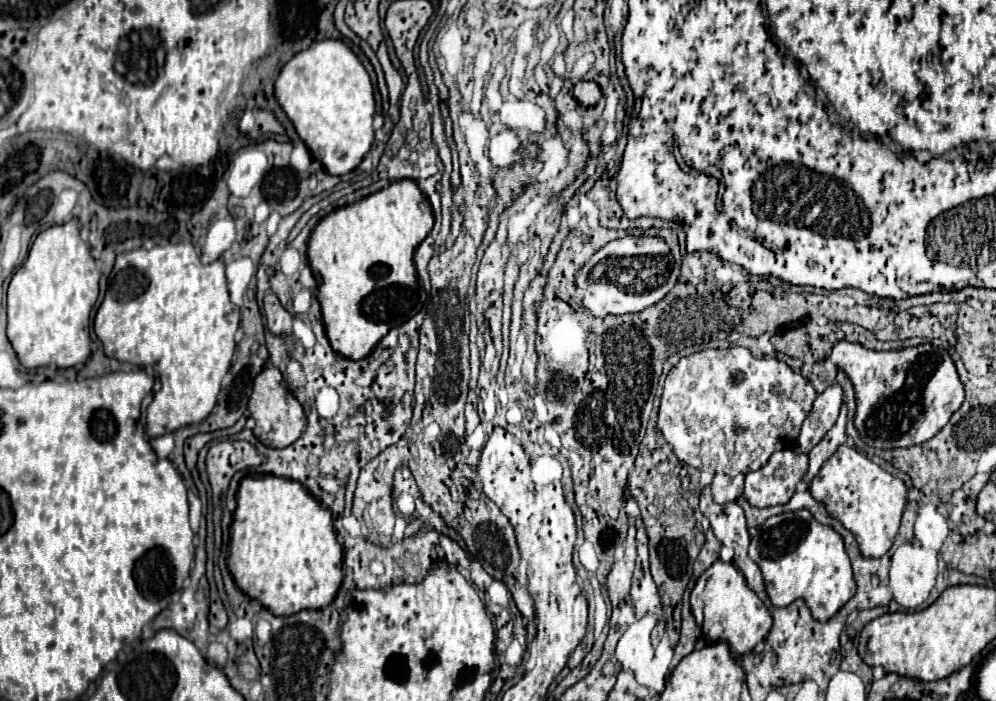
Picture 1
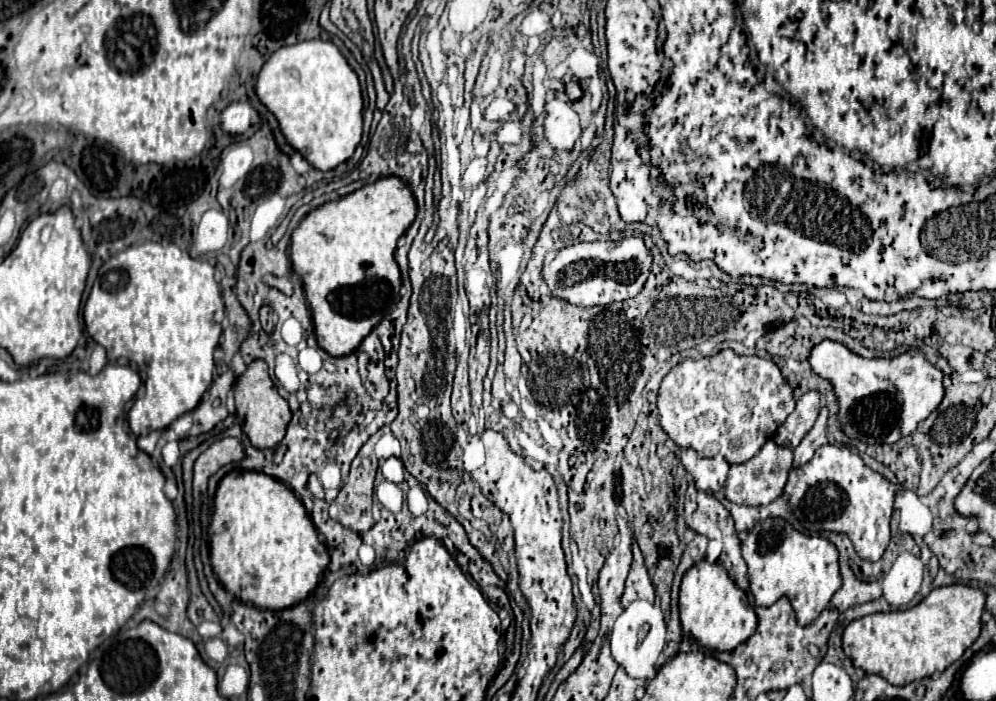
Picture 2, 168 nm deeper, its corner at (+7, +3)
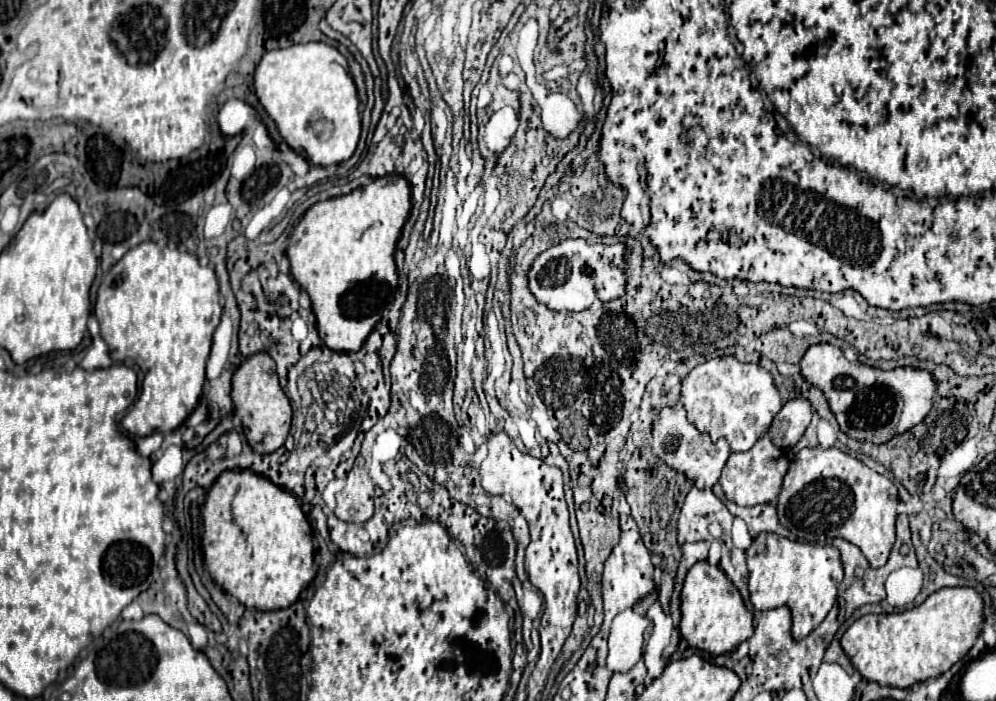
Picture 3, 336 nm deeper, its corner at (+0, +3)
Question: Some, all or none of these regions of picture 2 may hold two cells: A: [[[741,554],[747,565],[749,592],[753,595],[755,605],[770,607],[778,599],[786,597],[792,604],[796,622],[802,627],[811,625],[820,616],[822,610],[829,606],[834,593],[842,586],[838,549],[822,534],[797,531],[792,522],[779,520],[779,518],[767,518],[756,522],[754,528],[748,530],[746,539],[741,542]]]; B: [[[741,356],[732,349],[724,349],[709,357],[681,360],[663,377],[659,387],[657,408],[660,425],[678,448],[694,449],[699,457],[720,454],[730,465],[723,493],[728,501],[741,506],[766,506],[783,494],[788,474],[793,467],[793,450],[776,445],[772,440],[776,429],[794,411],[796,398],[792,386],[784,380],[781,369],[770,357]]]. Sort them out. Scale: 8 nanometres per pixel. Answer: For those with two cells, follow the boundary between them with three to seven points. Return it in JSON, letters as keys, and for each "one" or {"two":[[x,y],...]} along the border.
{"A":"one","B":{"two":[[771,439],[746,460],[730,465]]}}

